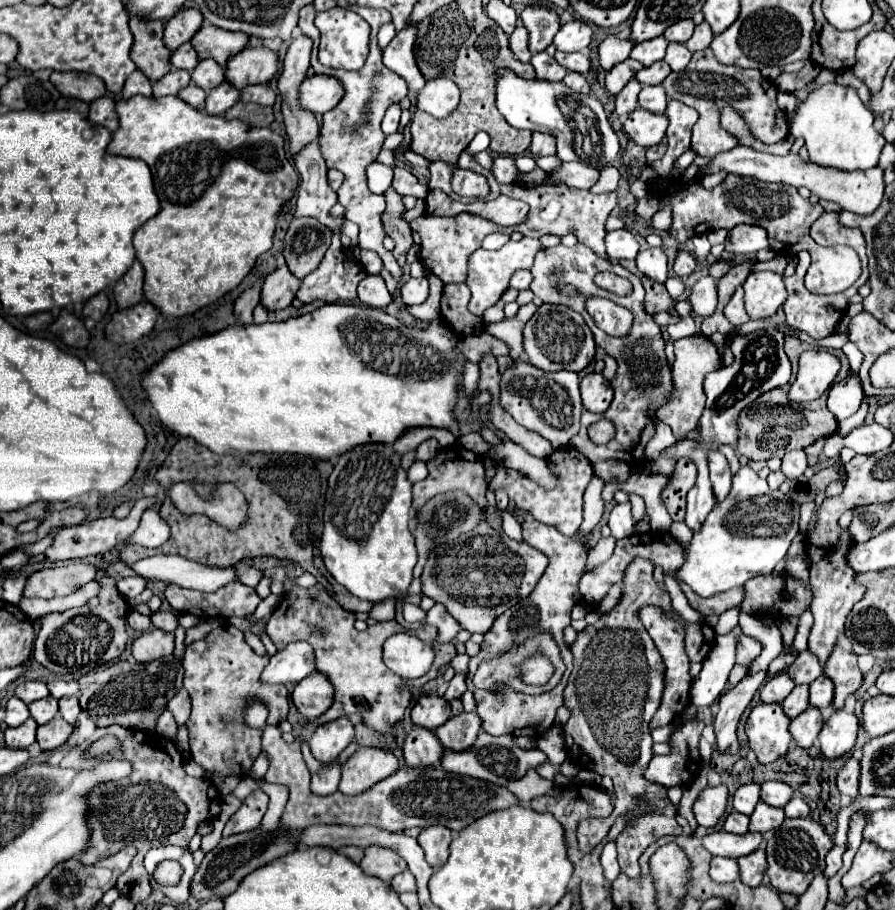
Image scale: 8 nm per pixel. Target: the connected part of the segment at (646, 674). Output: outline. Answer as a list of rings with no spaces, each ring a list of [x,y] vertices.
[[[636,557],[624,573],[622,597],[620,603],[604,613],[594,625],[588,625],[578,633],[576,641],[570,645],[574,655],[574,669],[564,689],[564,705],[570,709],[570,719],[564,725],[566,751],[570,759],[584,769],[596,771],[598,775],[608,775],[614,781],[614,811],[606,819],[582,819],[578,823],[578,847],[580,851],[592,851],[608,833],[614,817],[630,809],[632,795],[646,793],[654,805],[654,817],[644,817],[634,827],[624,829],[618,839],[618,863],[624,875],[640,879],[640,855],[664,835],[680,835],[682,827],[676,821],[676,805],[666,795],[666,787],[644,779],[646,765],[654,757],[652,737],[648,723],[656,713],[662,691],[664,691],[664,665],[658,655],[658,649],[650,635],[644,631],[636,613],[644,605],[656,605],[666,609],[666,615],[677,620],[686,629],[686,653],[690,661],[702,661],[708,651],[704,645],[710,641],[706,635],[706,625],[688,623],[673,614],[670,605],[670,593],[660,589],[654,581],[654,563],[642,557]]]

